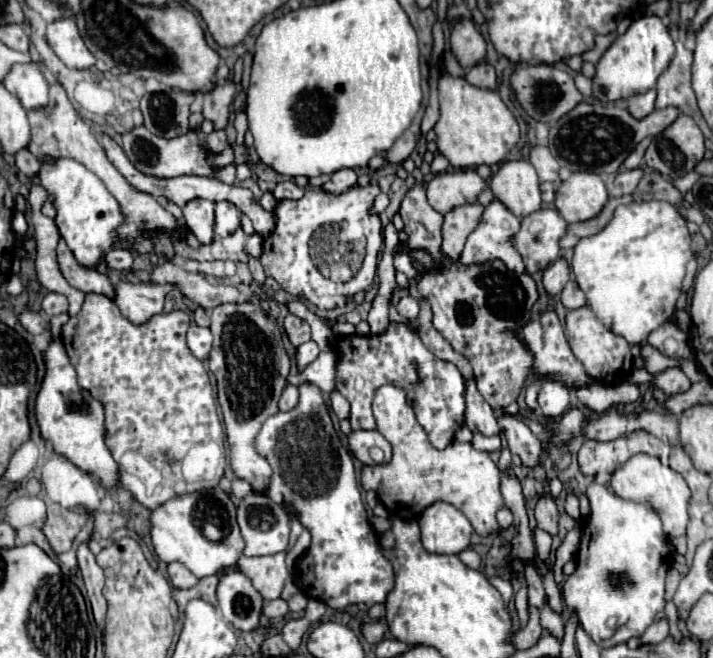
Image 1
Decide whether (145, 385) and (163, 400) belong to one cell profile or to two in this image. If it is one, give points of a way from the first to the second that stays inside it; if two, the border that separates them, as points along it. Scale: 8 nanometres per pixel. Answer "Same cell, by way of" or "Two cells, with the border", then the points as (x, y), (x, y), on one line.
Same cell, by way of (159, 387)

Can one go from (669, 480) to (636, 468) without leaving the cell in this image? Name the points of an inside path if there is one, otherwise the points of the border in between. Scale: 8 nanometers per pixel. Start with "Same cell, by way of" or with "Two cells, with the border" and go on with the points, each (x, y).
Same cell, by way of (654, 472)

